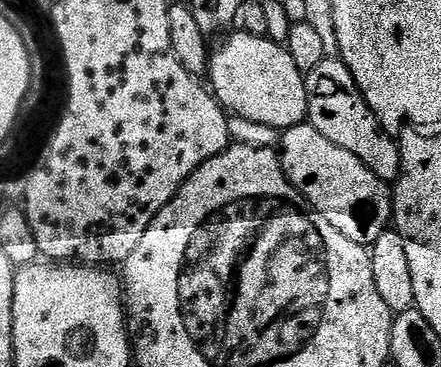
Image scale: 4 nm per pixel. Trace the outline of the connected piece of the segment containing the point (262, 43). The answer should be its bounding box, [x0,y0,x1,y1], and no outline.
[210,31,308,131]

